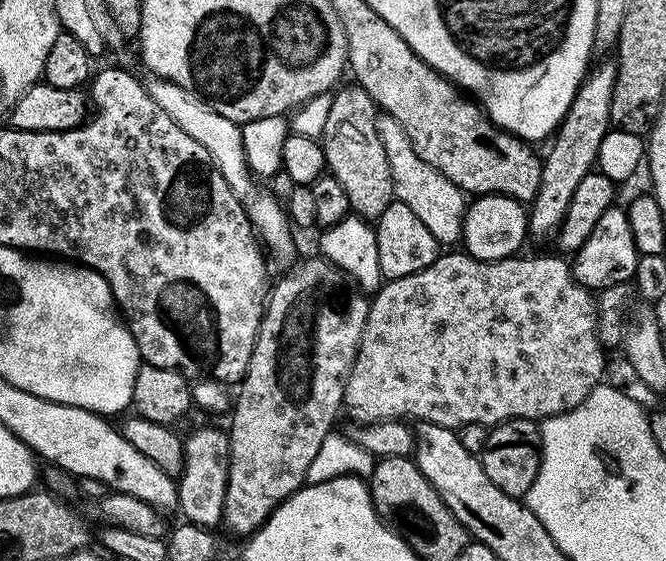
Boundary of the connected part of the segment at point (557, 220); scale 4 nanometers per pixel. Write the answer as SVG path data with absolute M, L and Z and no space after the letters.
M604 58L596 69L589 71L576 92L572 105L564 115L564 121L554 133L551 141L552 149L542 160L542 182L538 186L538 194L530 201L528 214L528 236L536 240L548 240L560 231L560 224L566 218L570 198L574 198L574 190L578 190L578 182L586 178L589 172L597 167L600 158L602 138L610 134L613 127L610 118L610 102L614 94L616 81L616 61Z

